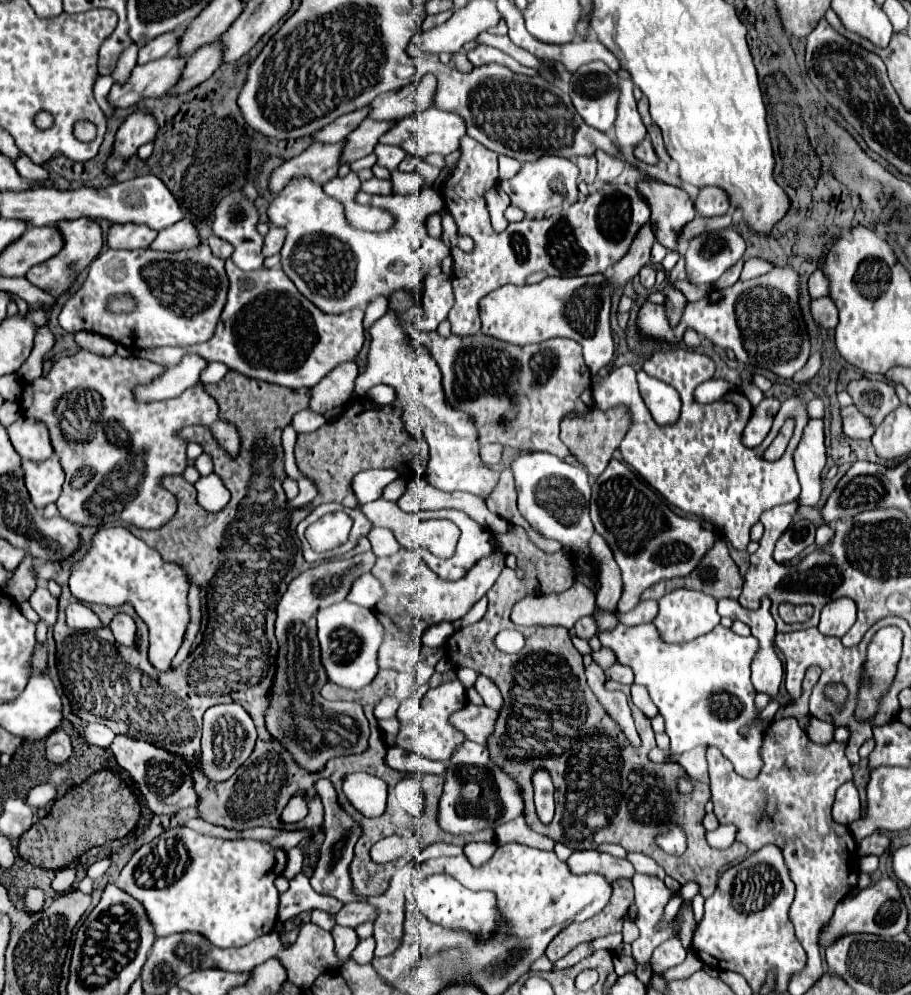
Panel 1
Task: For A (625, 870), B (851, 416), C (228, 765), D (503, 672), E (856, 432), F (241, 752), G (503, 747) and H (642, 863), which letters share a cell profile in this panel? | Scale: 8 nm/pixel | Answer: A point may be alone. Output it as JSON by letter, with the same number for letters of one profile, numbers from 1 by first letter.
{"A":1,"B":2,"C":3,"D":4,"E":2,"F":3,"G":4,"H":5}

